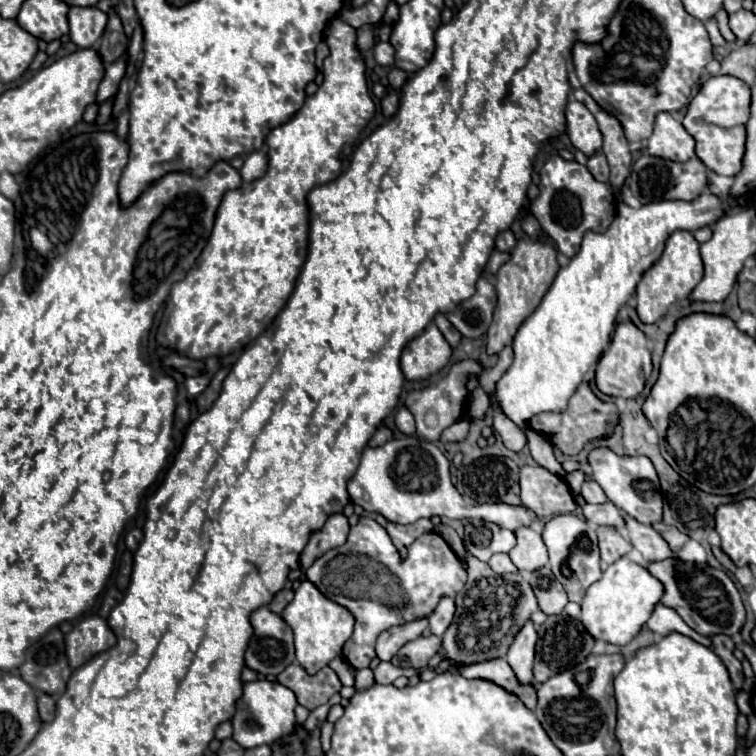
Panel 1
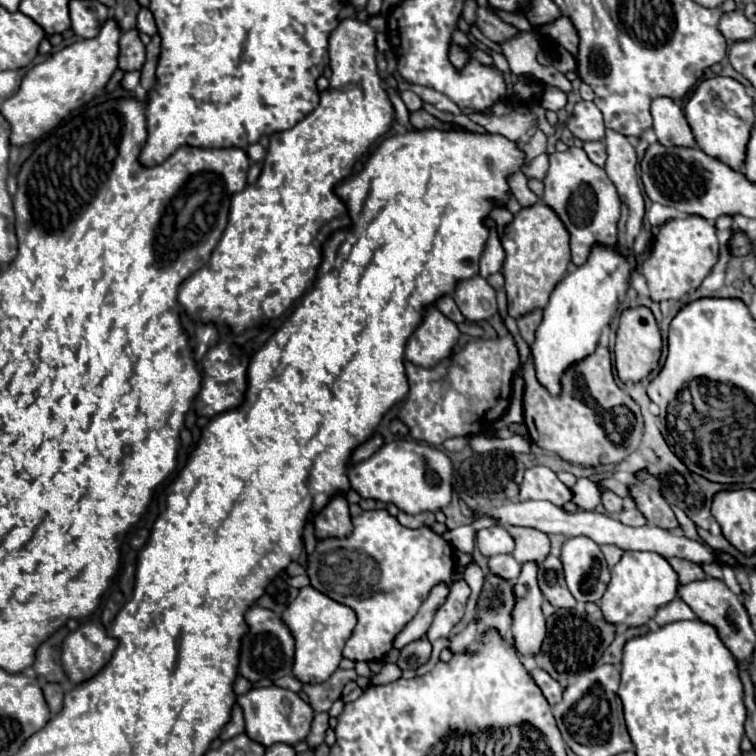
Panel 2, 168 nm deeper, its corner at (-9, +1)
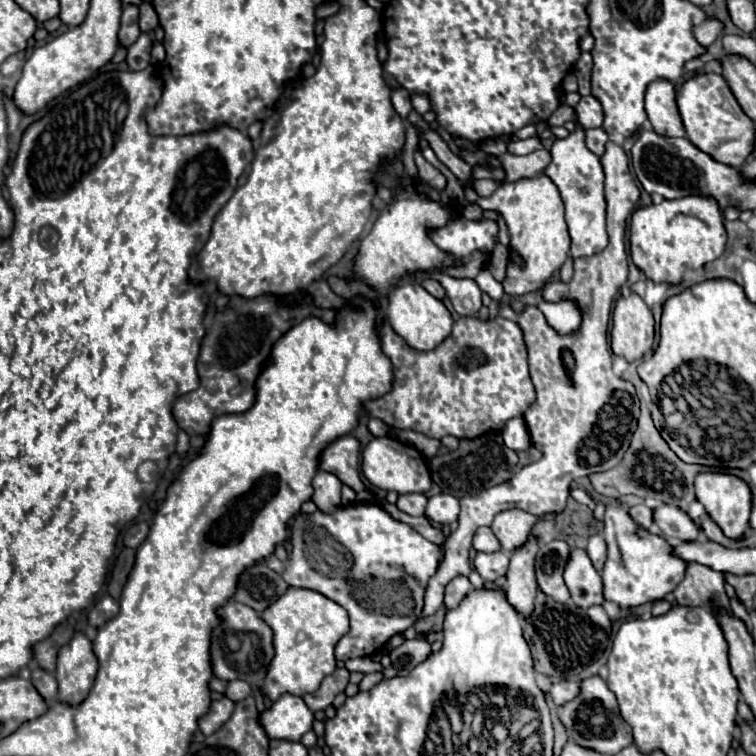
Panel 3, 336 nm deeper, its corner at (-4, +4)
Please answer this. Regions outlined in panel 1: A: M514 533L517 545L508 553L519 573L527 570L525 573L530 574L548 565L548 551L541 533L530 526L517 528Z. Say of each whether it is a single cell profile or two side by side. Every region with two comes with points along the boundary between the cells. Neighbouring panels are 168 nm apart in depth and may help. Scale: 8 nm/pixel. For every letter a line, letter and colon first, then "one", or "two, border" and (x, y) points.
A: one

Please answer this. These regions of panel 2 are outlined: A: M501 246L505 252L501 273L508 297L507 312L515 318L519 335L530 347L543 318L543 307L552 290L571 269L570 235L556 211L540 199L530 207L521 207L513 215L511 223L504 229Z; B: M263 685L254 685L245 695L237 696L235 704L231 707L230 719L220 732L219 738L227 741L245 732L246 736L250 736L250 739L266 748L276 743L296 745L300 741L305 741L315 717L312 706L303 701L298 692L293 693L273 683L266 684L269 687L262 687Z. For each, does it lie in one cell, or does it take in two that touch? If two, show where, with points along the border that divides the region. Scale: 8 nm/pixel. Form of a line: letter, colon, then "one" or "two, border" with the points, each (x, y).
A: two, border (542, 308), (534, 308), (515, 318)
B: two, border (236, 700), (242, 710), (245, 731)

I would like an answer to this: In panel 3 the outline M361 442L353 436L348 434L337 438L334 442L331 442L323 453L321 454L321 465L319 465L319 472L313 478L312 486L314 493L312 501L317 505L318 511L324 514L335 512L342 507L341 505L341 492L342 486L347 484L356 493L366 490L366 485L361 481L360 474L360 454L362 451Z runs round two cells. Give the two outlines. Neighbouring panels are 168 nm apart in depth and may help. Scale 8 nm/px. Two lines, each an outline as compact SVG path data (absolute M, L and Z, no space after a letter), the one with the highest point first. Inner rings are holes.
M353 434L337 438L323 450L319 468L335 474L342 484L347 484L356 493L366 490L366 485L359 476L362 447Z
M319 469L312 483L314 488L312 501L317 505L318 511L329 514L342 507L341 492L343 485L335 474Z

